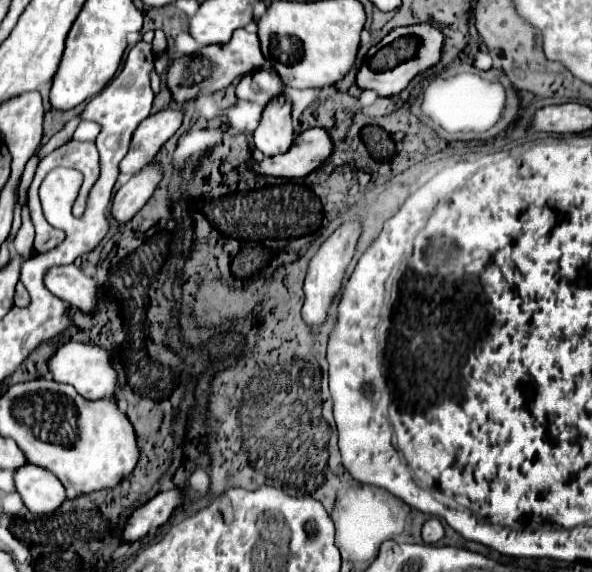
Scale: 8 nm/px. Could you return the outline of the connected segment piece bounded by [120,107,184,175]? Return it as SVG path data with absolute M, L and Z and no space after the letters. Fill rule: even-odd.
M168 107L144 119L136 129L136 133L132 135L130 151L120 163L120 173L134 175L148 161L152 161L154 155L160 151L160 147L178 131L182 119L184 111L180 107Z

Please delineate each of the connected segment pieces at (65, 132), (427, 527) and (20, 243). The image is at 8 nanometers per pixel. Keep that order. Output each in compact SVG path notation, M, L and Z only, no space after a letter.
M78 115L74 119L70 120L62 129L62 131L56 133L46 145L40 147L36 155L40 157L40 160L43 159L54 149L62 146L64 143L72 139L73 133L80 123L81 117Z
M428 519L422 527L422 539L424 543L436 543L444 537L444 525L438 519Z
M22 209L22 227L14 239L14 249L22 257L22 261L28 261L28 257L34 253L34 227L28 209Z

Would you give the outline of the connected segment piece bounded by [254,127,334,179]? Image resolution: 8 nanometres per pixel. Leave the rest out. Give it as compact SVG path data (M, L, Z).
M314 127L300 135L296 135L292 149L284 155L274 155L264 159L262 163L254 163L258 173L266 173L272 177L306 177L320 169L324 161L334 153L334 139L326 129Z

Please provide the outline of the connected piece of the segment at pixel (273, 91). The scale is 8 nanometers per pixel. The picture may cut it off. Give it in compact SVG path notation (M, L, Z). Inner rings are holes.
M260 69L260 71L248 73L240 79L240 83L236 85L236 97L264 107L264 105L268 105L268 101L272 101L272 97L280 97L280 93L284 93L284 89L286 89L286 85L284 85L284 81L280 81L280 77L276 73Z

